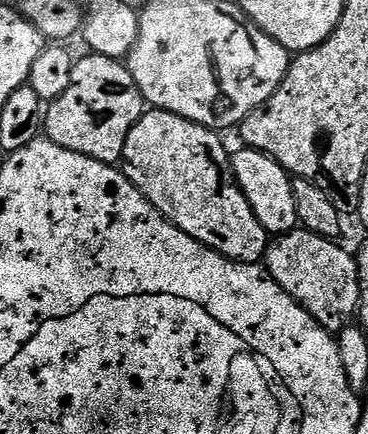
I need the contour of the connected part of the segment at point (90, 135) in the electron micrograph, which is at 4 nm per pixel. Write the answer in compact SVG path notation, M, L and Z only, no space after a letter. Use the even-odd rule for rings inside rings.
M98 53L84 56L78 56L74 60L71 81L67 83L67 89L54 101L48 102L43 133L49 140L59 143L59 147L67 147L67 151L99 159L108 165L117 165L121 161L127 135L131 135L131 127L135 127L135 123L139 123L141 116L147 112L147 102L139 91L128 64L107 59Z

